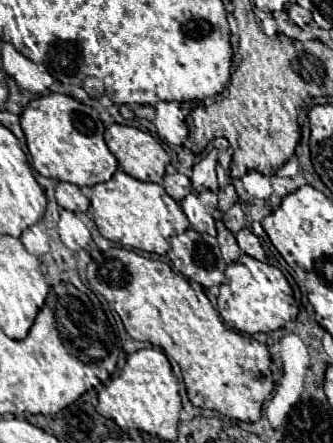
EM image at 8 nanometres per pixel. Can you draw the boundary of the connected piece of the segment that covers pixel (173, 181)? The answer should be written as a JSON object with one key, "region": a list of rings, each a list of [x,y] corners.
{"region":[[[168,173],[164,177],[164,183],[162,187],[166,189],[166,193],[174,199],[174,201],[182,201],[190,191],[192,191],[192,185],[190,185],[190,179],[182,173]]]}

